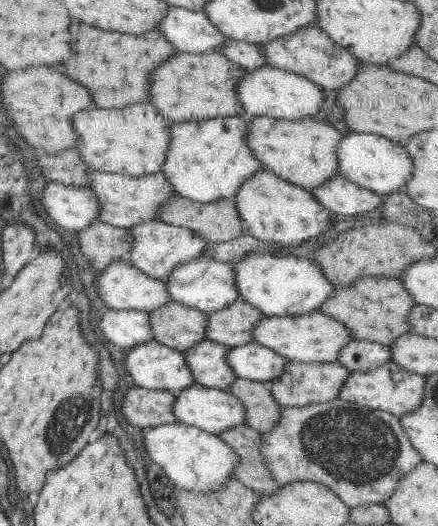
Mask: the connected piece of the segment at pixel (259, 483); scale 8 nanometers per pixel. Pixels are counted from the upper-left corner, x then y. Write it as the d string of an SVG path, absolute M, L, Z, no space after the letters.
M240 424L217 435L240 456L240 462L232 472L233 478L259 494L274 494L282 487L273 478L262 457L259 446L262 433Z

